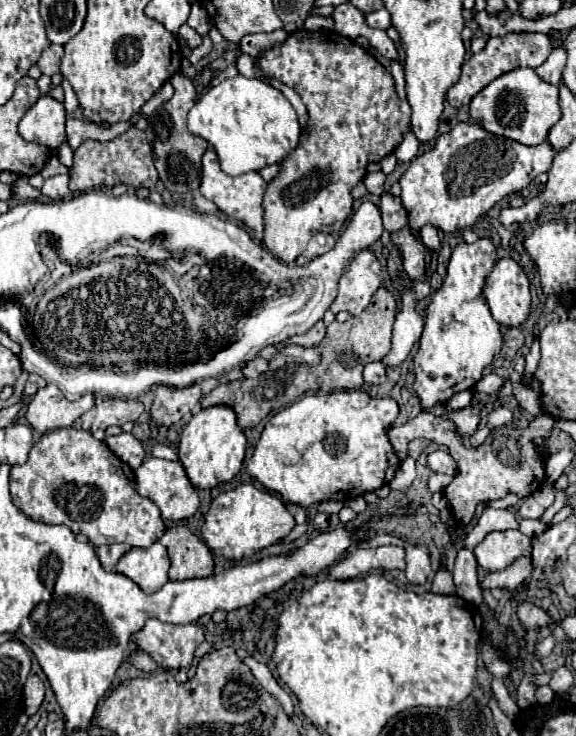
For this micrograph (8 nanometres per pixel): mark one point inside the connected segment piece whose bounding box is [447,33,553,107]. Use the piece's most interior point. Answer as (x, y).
(501, 54)

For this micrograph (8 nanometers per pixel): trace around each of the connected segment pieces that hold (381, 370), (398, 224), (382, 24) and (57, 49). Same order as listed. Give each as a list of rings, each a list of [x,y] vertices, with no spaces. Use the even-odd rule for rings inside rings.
[[[373,361],[369,365],[365,365],[365,371],[363,371],[363,377],[365,377],[365,383],[383,383],[385,381],[385,365],[383,361]]]
[[[389,192],[381,197],[379,210],[384,229],[388,232],[396,232],[407,223],[407,212],[402,208],[400,197],[390,196]]]
[[[387,9],[373,11],[373,13],[365,15],[365,19],[367,19],[369,27],[377,27],[377,29],[389,29],[391,27],[391,15]]]
[[[49,45],[49,47],[41,53],[41,57],[39,57],[39,61],[37,61],[41,73],[43,73],[43,75],[49,75],[49,77],[55,75],[55,73],[59,73],[61,57],[63,57],[63,45]]]

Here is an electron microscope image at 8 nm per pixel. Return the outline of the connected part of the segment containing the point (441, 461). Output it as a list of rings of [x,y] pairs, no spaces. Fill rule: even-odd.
[[[433,451],[427,455],[427,467],[435,473],[447,473],[447,475],[455,475],[457,473],[457,463],[455,459],[447,453],[447,451]]]

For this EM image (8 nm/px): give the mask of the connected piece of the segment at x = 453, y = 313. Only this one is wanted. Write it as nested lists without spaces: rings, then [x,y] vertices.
[[[479,237],[475,243],[459,243],[453,247],[447,277],[431,295],[431,303],[425,311],[425,329],[413,357],[415,391],[421,399],[421,407],[425,409],[435,403],[447,403],[455,393],[471,389],[502,347],[499,323],[491,317],[483,295],[485,279],[495,261],[497,249],[489,237]]]

